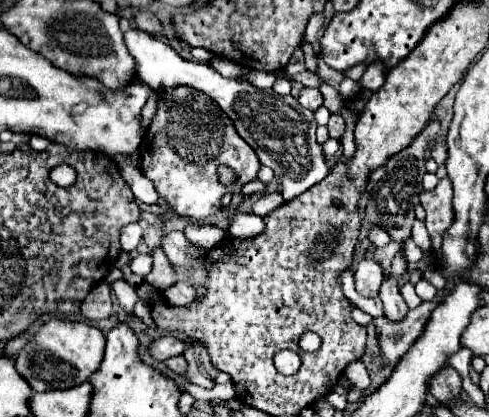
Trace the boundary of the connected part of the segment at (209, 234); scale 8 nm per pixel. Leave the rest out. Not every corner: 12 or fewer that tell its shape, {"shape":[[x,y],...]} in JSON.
{"shape":[[187,224],[185,238],[201,248],[213,248],[225,230],[207,224]]}

